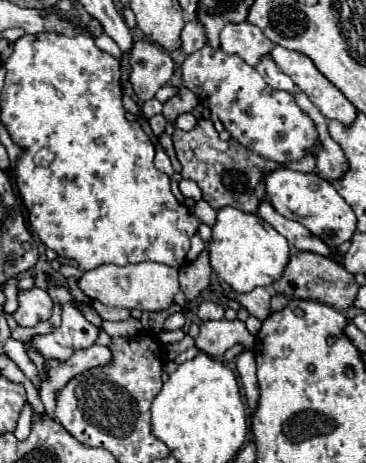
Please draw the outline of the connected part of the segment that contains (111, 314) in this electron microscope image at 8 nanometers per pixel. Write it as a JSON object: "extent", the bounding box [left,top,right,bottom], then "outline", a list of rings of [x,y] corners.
{"extent":[93,301,129,321],"outline":[[[93,301],[93,307],[99,311],[99,315],[105,319],[105,321],[125,321],[129,319],[129,309],[119,309],[119,307],[107,307],[103,305],[101,301]]]}

